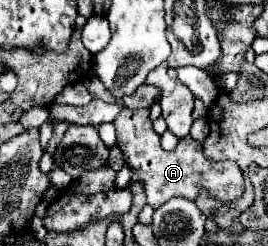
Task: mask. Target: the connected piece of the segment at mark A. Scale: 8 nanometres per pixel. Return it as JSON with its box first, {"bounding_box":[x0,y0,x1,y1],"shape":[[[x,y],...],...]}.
{"bounding_box":[113,108,245,210],"shape":[[[123,108],[113,120],[113,124],[117,128],[117,146],[125,156],[125,164],[133,170],[131,182],[143,182],[147,204],[153,206],[155,210],[175,196],[197,200],[201,190],[207,190],[213,198],[221,202],[235,202],[237,198],[241,198],[245,184],[243,184],[243,172],[237,166],[237,162],[207,160],[203,156],[203,144],[193,140],[191,136],[183,138],[173,152],[165,152],[159,144],[159,134],[153,130],[147,108],[145,110]]]}

